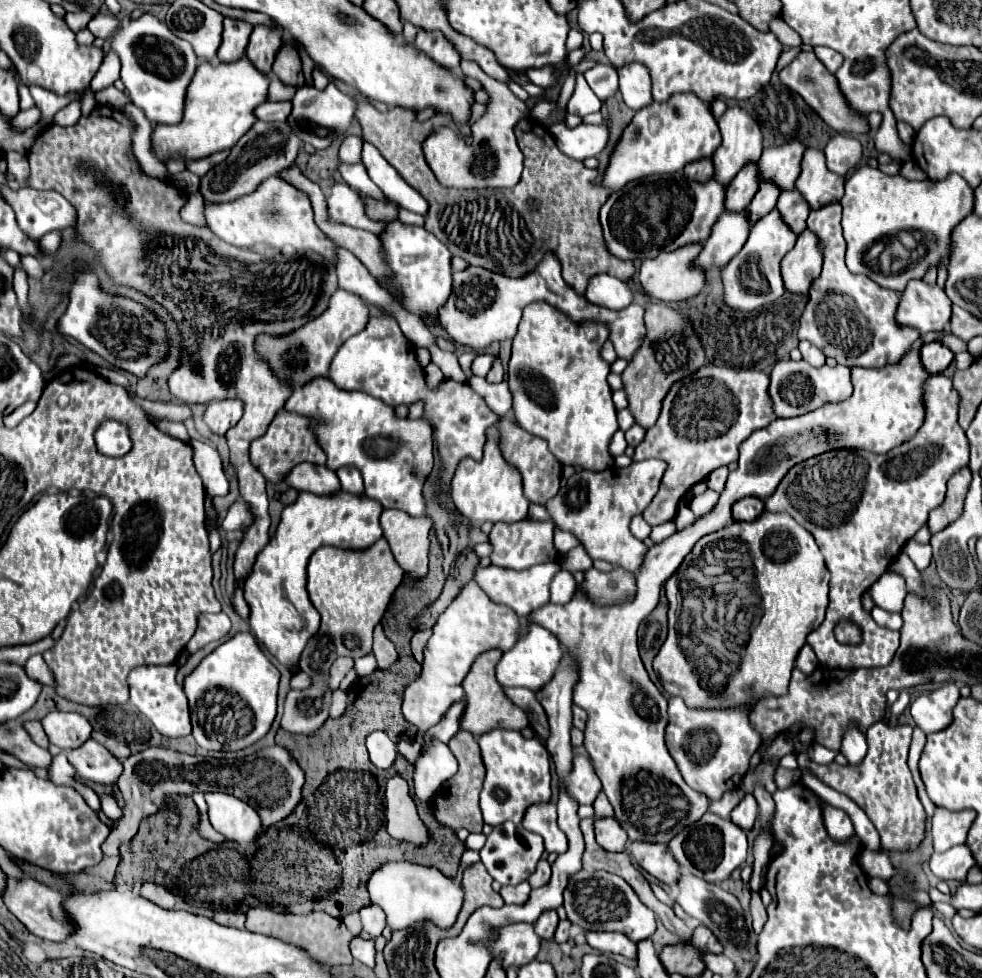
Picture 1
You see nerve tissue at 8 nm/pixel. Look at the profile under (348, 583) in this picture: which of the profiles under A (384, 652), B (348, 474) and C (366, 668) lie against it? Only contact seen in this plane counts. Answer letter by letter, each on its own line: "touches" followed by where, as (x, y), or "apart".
A: touches (372, 638)
B: apart
C: touches (362, 656)

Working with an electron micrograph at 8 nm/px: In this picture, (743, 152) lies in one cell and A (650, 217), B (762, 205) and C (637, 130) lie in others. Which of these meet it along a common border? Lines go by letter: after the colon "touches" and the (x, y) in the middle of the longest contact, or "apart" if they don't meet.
A: touches (718, 182)
B: apart
C: touches (721, 139)

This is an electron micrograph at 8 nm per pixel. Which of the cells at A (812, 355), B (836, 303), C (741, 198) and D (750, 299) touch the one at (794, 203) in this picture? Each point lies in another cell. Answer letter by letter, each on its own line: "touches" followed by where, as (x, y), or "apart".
A: apart
B: touches (806, 219)
C: apart
D: touches (785, 222)

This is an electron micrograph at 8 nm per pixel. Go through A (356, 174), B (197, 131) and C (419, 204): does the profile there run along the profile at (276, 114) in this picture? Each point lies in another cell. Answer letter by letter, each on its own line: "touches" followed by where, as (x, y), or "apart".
A: apart
B: touches (257, 107)
C: apart

